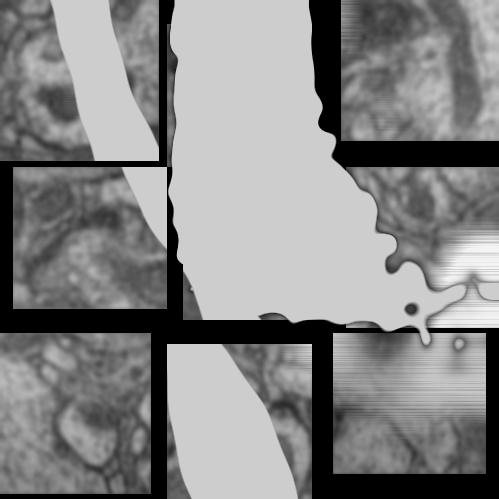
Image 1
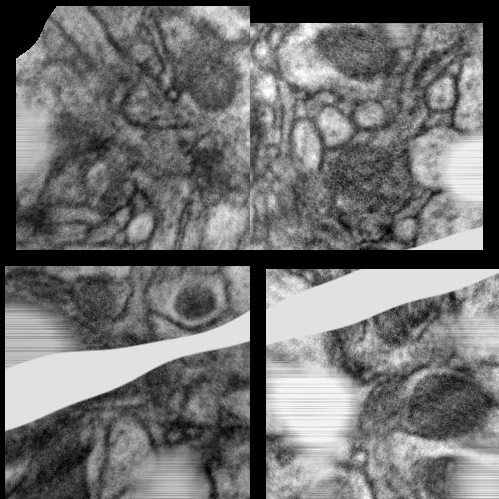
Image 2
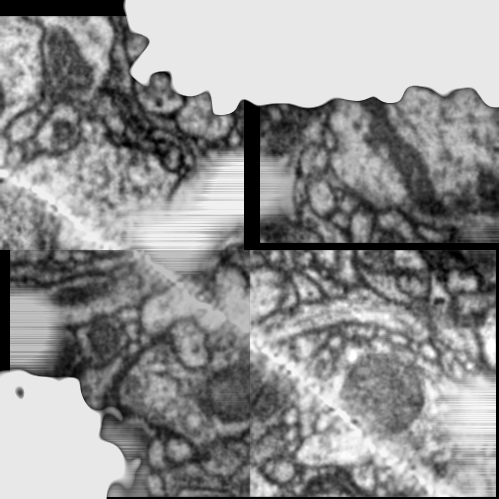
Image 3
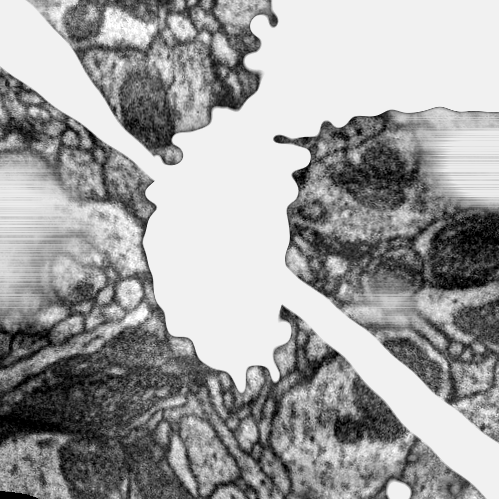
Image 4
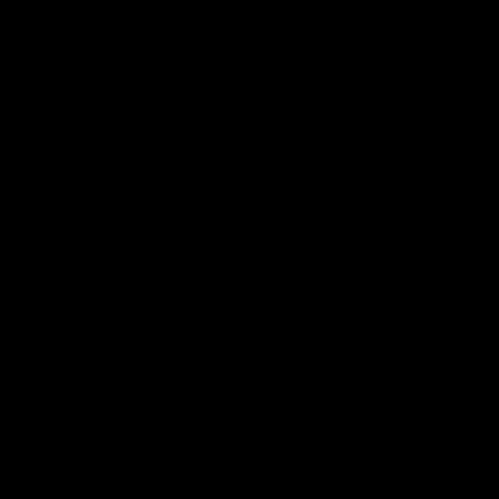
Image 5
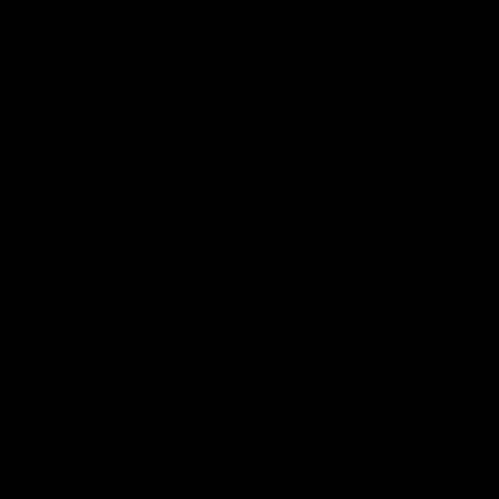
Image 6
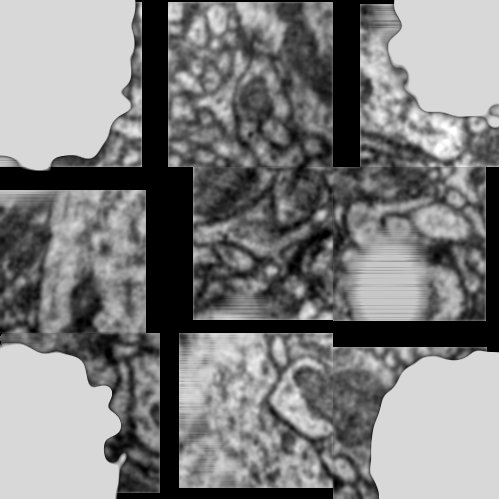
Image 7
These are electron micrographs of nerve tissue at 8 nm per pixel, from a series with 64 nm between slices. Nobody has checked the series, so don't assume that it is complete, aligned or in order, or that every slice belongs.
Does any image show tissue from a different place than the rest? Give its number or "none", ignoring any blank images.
none

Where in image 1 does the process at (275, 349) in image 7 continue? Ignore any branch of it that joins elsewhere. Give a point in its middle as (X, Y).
(50, 374)

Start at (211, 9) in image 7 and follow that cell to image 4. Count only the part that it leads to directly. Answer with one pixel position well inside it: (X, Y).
(128, 292)

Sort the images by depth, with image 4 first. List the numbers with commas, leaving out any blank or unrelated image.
4, 2, 1, 3, 7

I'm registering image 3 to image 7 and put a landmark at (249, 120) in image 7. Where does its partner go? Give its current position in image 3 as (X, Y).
(384, 281)

